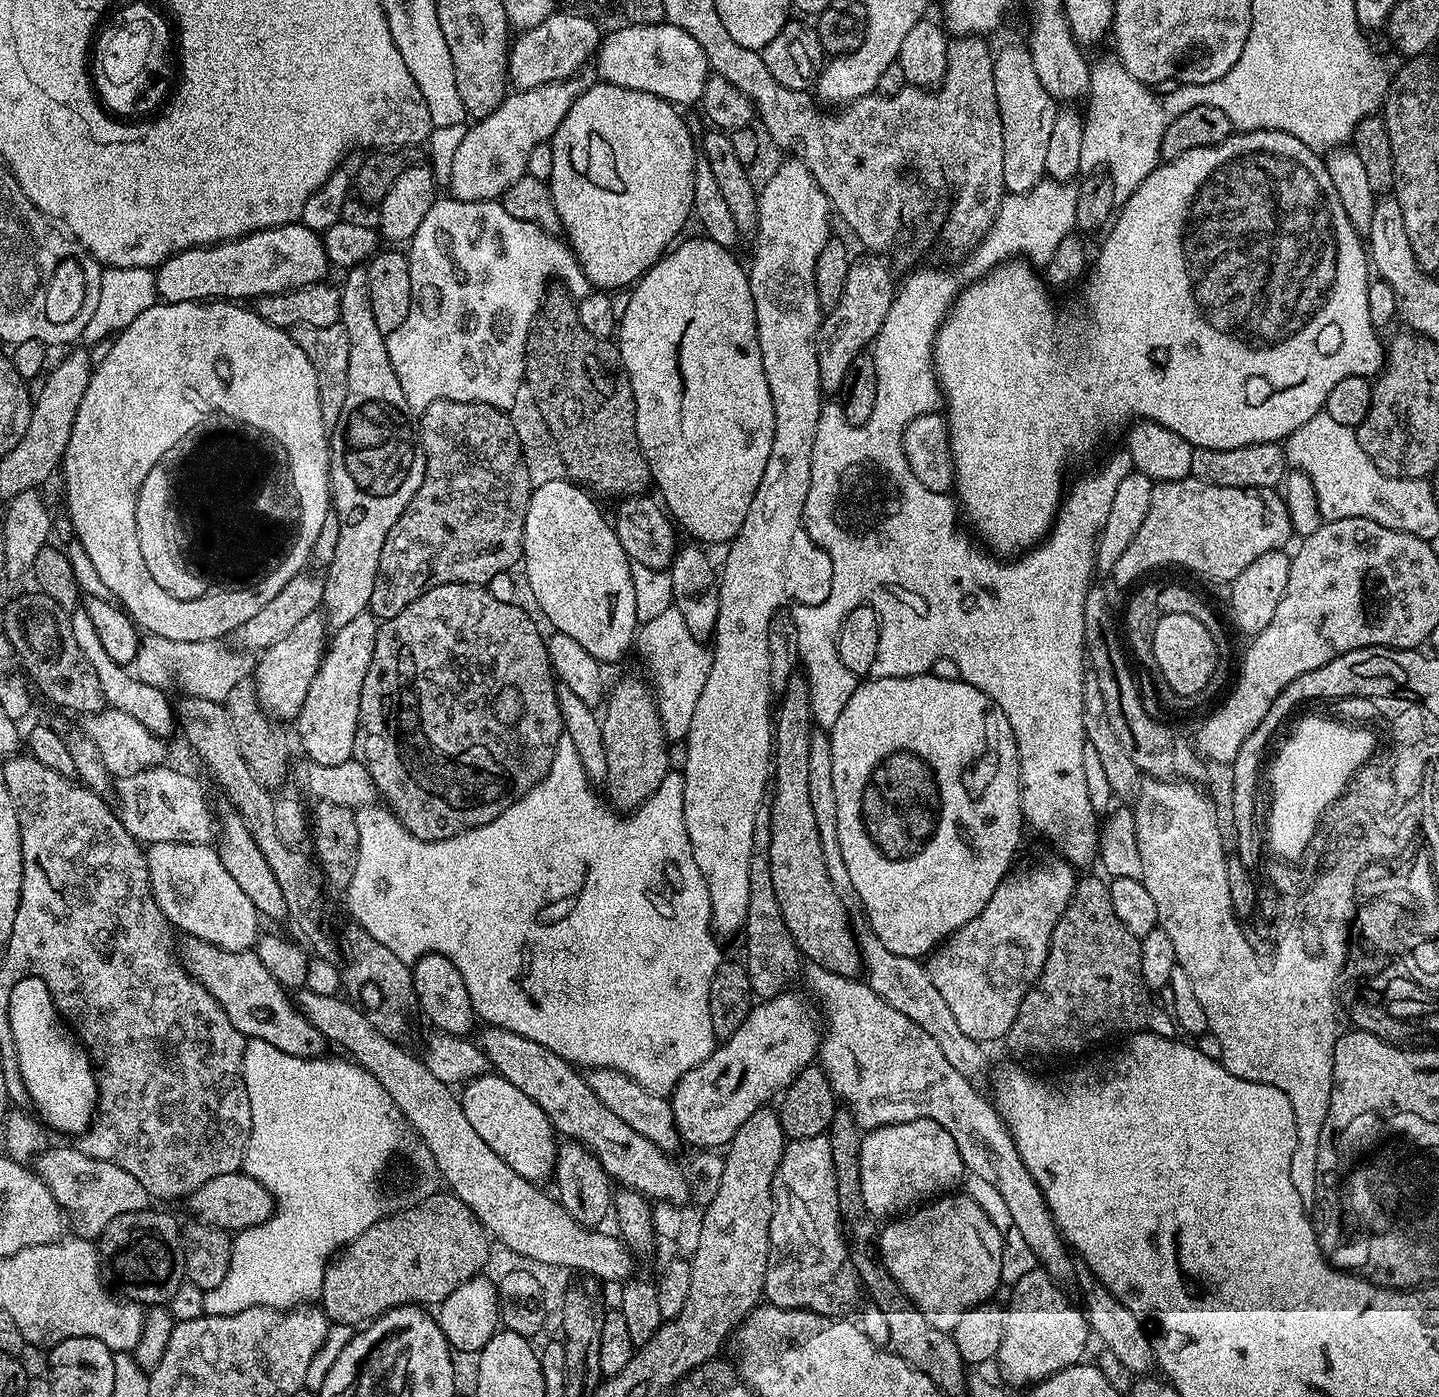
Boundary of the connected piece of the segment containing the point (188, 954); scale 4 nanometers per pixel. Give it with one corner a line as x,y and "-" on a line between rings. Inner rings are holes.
185,935
184,956
182,952
182,963
191,975
203,984
205,990
212,995
224,1008
225,1014
230,1018
234,1027
245,1036
254,1040
265,1040
270,1042
278,1050
282,1050
291,1056
307,1056
316,1058
326,1047
324,1035
308,1021
307,1016
300,1011
295,1003
288,1001
288,996
284,993
284,988
275,980
274,972
263,965
255,951
228,952
225,948
216,948
207,940
198,940
190,935

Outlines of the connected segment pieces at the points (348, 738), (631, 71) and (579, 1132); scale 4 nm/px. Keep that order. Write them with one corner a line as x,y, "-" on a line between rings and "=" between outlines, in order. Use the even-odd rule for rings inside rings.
371,611
358,614
337,633
338,638
333,646
327,649
323,660
320,661
320,669
306,694
306,702
302,706
300,715
294,721
294,727
300,731
300,744
305,748
307,759
313,760
322,766
338,766
338,762
346,762
353,759
358,748
358,733
360,726
360,695
366,674
370,670
370,662
374,658
374,646
376,645
376,630
378,621
=
661,22
659,24
628,24
617,32
612,32
603,39
602,45
595,57
596,72
601,81
614,86
626,86
630,90
642,90
654,94
663,100
669,100
674,105
699,105
704,99
706,82
710,75
710,65
700,43
686,30
678,26
=
484,1026
481,1029
480,1033
478,1033
479,1031
475,1033
474,1043
484,1052
489,1065
504,1079
509,1080
514,1086
518,1086
518,1090
522,1090
522,1094
526,1094
526,1098
533,1100
548,1116
549,1123
561,1137
564,1135
564,1138
569,1141
583,1144
596,1157
609,1181
615,1182
621,1189
631,1189
633,1192
640,1193
652,1202
668,1201
680,1206
683,1205
683,1200
689,1199
683,1167
679,1163
676,1165
672,1158
661,1152
656,1144
644,1136
638,1135
629,1124
622,1122
622,1118
618,1118
618,1114
610,1111
605,1106
603,1099
599,1095
596,1097
595,1090
579,1076
581,1073
573,1065
567,1064
558,1054
546,1050
546,1046
542,1046
538,1042
530,1042
530,1038
522,1038
504,1028

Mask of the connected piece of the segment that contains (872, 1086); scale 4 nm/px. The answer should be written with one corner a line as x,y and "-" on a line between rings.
809,963
807,967
804,980
824,1011
823,1023
826,1025
818,1049
818,1064
828,1080
828,1085
846,1105
857,1125
861,1129
871,1130
887,1124
915,1120
938,1122
938,1126
945,1128
950,1138
954,1138
961,1165
966,1166
969,1173
990,1182
990,1186
994,1186
998,1194
1002,1194
1015,1235
1019,1236
1020,1242
1032,1252
1033,1261
1050,1277
1059,1278
1064,1272
1064,1258
1068,1255
1065,1241
1052,1220
1052,1211
1044,1201
1044,1193
1020,1161
1020,1155
1012,1145
1012,1137
1008,1135
1004,1121
996,1124
996,1119
1000,1116
997,1115
995,1107
986,1100
984,1102
972,1089
974,1084
971,1079
958,1073
946,1062
946,1057
934,1038
910,1018
894,1010
894,1006
878,998
878,994
874,994
874,990
863,979
839,976
826,971
818,964

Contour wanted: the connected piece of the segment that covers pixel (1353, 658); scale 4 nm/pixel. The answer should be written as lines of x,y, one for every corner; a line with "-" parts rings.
1396,648
1350,650
1326,662
1326,666
1318,666
1318,670
1302,674
1302,678
1294,678
1294,682
1282,690
1264,721
1250,736
1247,747
1253,750
1267,748
1270,734
1276,731
1279,720
1288,712
1288,704
1292,704
1292,700
1300,700
1300,696
1336,696
1336,692
1388,692
1392,684
1400,684
1400,656
1396,656

